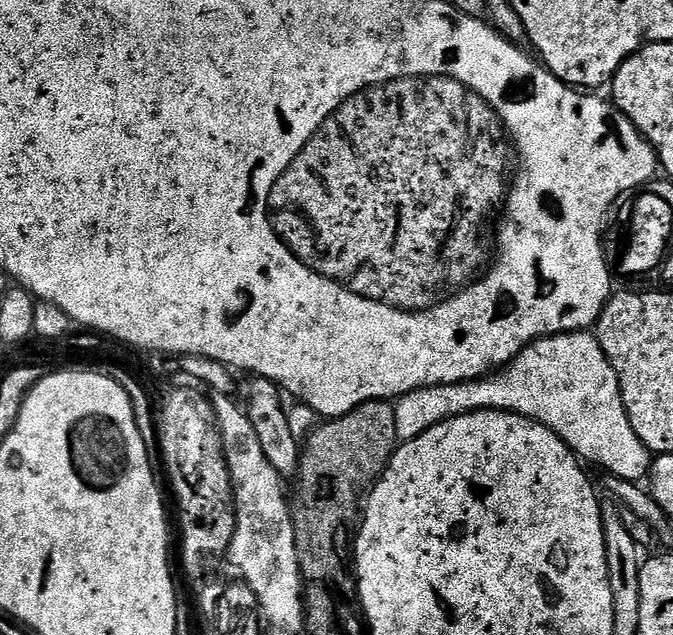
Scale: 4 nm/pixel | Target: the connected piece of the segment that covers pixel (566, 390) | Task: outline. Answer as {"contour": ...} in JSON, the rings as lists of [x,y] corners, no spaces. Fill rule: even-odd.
{"contour":[[[591,331],[563,332],[557,336],[544,336],[526,346],[502,369],[478,380],[463,380],[457,384],[439,384],[429,388],[419,388],[407,392],[395,401],[397,441],[413,440],[426,430],[438,426],[455,416],[471,412],[513,412],[531,420],[544,424],[554,434],[558,434],[568,447],[589,465],[597,464],[605,468],[605,473],[635,482],[643,481],[649,475],[653,457],[648,447],[634,434],[634,426],[630,426],[628,411],[622,398],[622,390],[618,382],[618,374],[614,370],[609,353],[595,338]]]}

